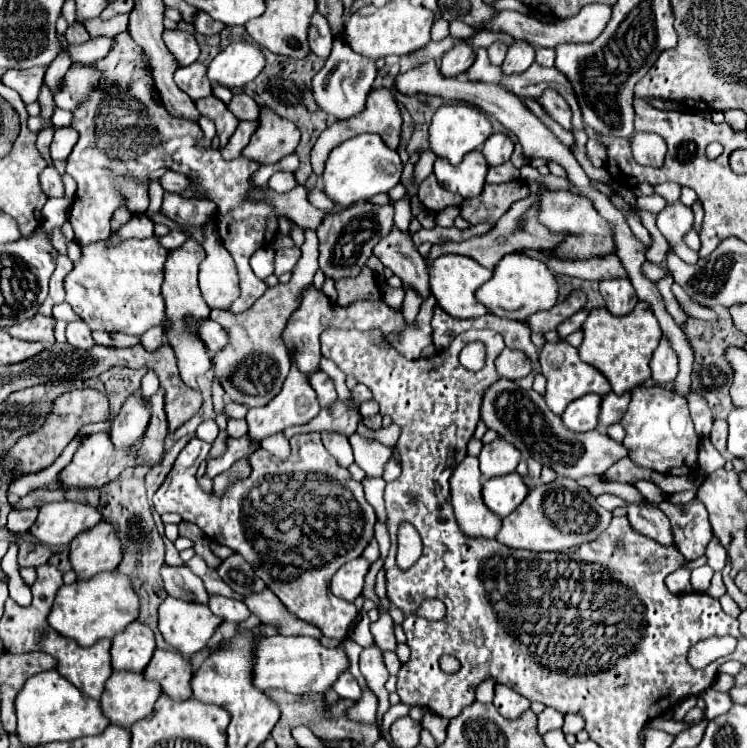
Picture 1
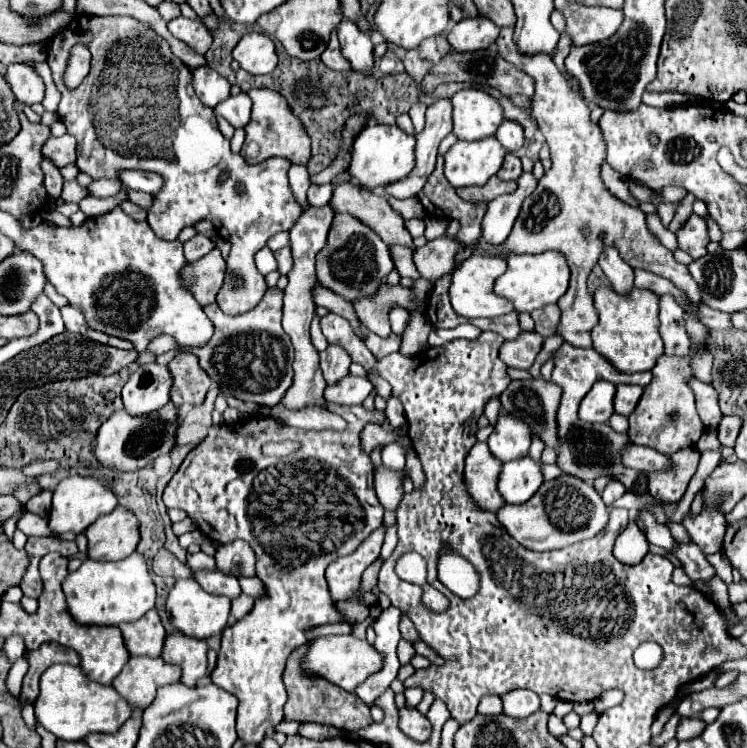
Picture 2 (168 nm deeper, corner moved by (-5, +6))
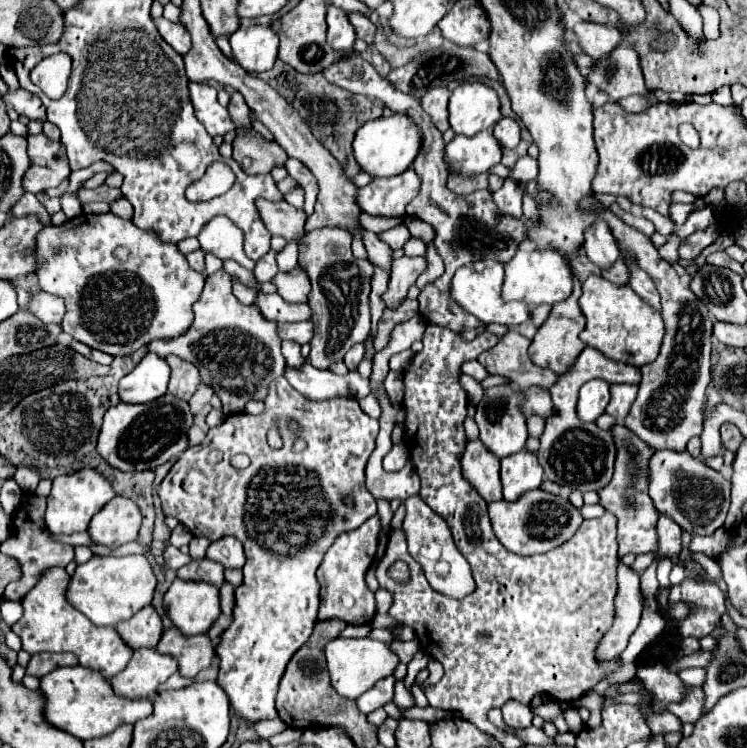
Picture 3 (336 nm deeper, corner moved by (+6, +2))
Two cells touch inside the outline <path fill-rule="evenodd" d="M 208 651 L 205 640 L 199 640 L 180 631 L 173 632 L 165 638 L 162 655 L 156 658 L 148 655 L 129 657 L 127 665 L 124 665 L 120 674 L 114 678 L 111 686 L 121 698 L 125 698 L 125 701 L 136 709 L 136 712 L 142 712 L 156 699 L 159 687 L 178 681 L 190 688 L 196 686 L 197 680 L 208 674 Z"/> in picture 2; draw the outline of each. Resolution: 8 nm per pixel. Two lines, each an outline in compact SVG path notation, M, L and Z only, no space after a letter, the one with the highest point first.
M176 631L165 638L162 659L181 668L179 682L193 688L197 680L208 674L208 651L205 640Z
M148 655L133 656L129 657L127 665L124 665L120 674L114 678L111 686L116 689L116 693L120 694L121 698L125 698L125 701L136 709L136 712L142 712L156 699L159 687L175 684L180 681L180 678L181 668L164 662L162 655L156 658Z

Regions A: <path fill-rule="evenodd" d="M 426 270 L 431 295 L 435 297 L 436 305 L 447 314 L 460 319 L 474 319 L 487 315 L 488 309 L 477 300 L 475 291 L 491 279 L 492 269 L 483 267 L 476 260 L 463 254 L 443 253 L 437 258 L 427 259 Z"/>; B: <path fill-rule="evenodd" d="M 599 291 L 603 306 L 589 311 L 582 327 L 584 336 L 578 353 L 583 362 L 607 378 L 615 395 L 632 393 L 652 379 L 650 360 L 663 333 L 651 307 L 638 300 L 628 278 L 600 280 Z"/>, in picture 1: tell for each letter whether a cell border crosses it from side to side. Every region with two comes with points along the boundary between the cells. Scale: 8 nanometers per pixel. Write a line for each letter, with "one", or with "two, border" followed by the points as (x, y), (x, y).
A: one
B: two, border (639, 302), (624, 315), (615, 315), (602, 306)

